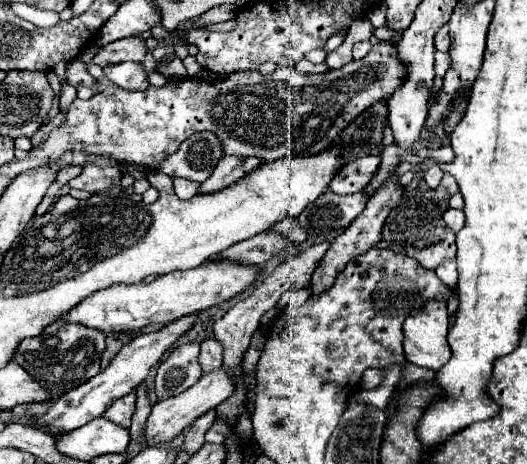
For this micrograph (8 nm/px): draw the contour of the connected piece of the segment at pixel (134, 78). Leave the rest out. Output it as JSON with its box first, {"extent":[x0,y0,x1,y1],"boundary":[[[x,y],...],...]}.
{"extent":[105,62,149,90],"boundary":[[[123,62],[111,68],[105,68],[105,76],[127,90],[147,90],[149,86],[149,74],[145,72],[143,64],[137,62]]]}

